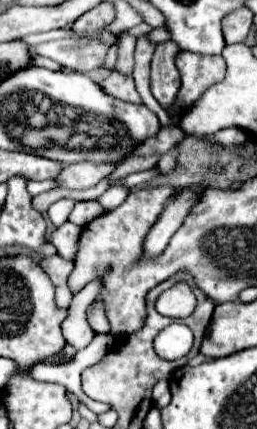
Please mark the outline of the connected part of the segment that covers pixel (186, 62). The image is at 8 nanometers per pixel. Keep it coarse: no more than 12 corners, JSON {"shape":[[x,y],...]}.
{"shape":[[180,52],[182,86],[172,110],[186,112],[226,74],[222,56]]}

